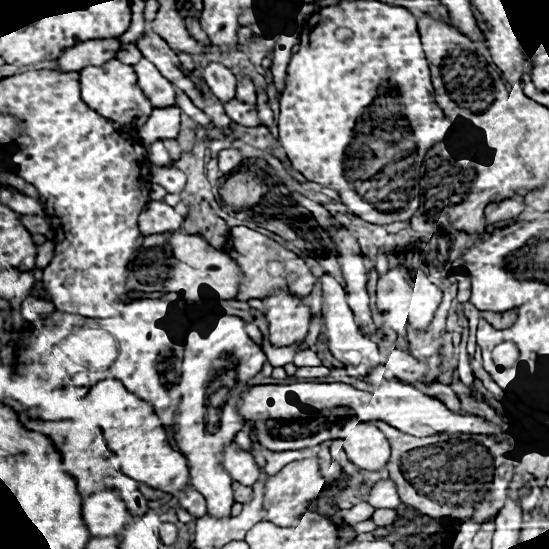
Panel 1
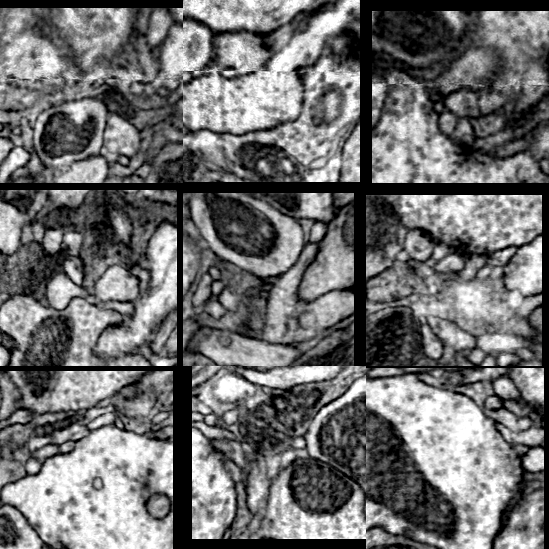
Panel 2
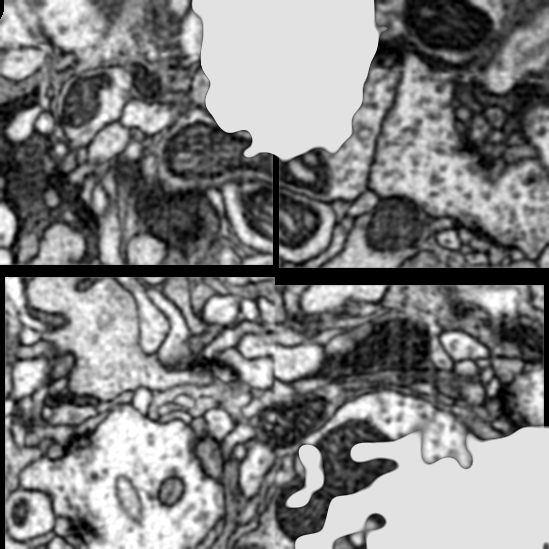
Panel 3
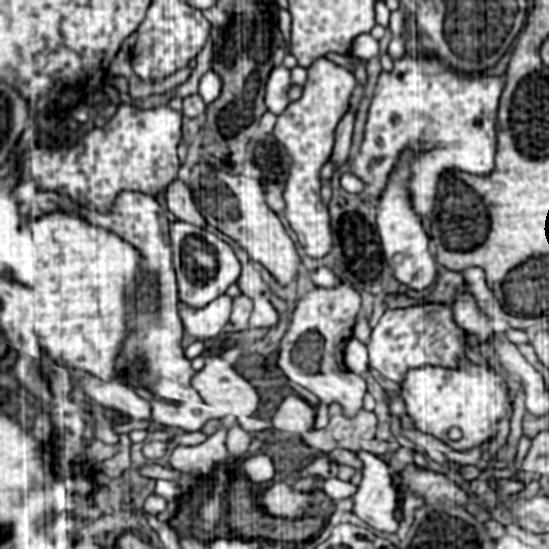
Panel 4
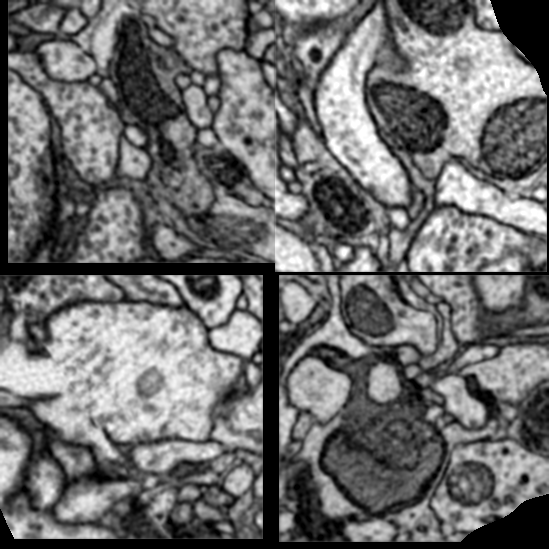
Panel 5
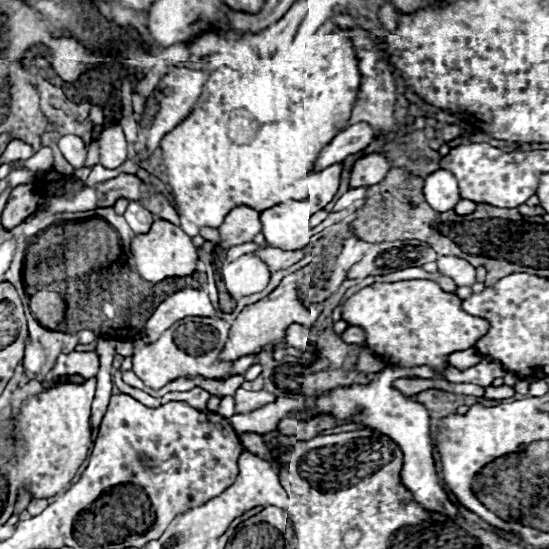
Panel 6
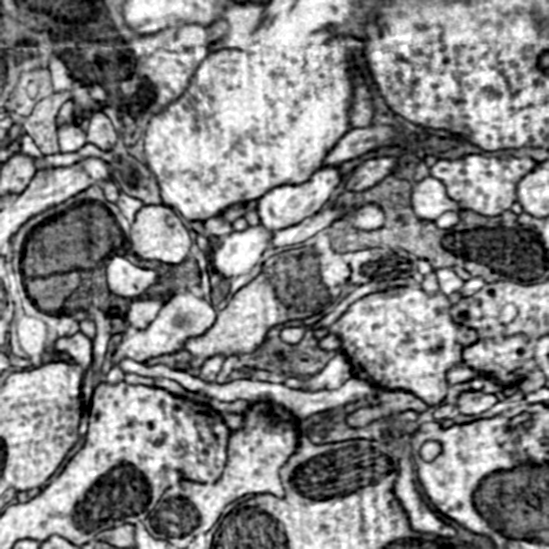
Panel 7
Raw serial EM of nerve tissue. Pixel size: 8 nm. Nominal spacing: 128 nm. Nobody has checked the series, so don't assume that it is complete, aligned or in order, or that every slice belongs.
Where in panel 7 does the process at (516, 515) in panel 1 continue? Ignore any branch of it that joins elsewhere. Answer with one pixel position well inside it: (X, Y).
(80, 347)

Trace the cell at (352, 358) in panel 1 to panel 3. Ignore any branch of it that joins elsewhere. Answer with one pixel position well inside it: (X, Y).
(289, 365)

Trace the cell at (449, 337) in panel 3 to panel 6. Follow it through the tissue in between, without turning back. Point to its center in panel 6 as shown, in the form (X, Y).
(461, 272)

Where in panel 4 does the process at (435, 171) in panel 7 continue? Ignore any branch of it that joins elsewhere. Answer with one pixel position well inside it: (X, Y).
(173, 32)

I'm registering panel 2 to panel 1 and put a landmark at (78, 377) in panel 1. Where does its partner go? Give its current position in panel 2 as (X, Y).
(313, 82)

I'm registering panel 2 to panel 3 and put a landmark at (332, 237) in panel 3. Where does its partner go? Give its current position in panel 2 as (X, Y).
(303, 254)

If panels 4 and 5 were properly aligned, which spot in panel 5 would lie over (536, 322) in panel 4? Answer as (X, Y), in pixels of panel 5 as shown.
(535, 173)

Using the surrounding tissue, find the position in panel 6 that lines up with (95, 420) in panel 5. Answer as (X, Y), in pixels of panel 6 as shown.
(238, 61)

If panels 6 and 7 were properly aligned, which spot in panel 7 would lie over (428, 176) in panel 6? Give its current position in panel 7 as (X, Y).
(414, 185)

